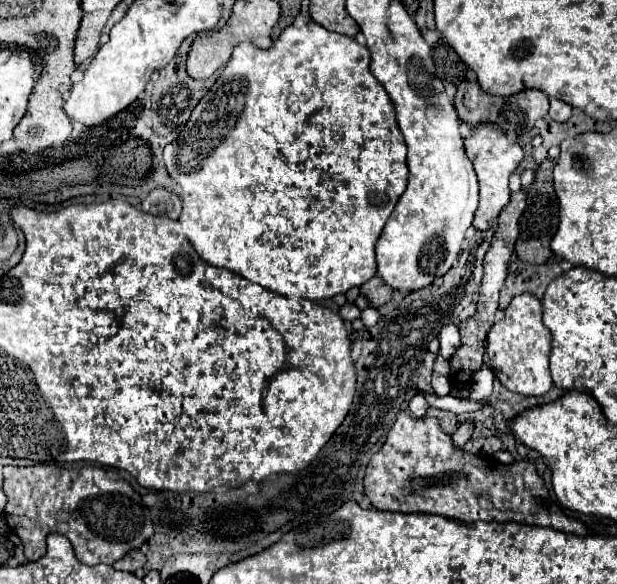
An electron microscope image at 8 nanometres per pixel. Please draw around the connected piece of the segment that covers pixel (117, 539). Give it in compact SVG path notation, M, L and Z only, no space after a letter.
M6 466L3 469L3 492L7 496L7 506L3 516L7 524L15 530L25 546L27 560L39 560L45 554L45 536L55 532L69 538L77 558L87 564L113 564L115 560L123 558L129 550L139 548L153 536L153 522L151 514L145 506L145 526L143 526L143 502L141 496L131 488L127 480L119 476L117 470L105 470L101 466L83 466L77 470L59 468L59 466Z

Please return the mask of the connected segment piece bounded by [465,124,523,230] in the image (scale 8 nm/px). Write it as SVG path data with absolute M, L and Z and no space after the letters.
M479 124L479 128L473 128L465 138L465 150L479 178L479 208L475 212L473 226L479 230L489 230L499 212L509 202L509 176L523 160L523 148L517 142L511 142L509 136L505 132L499 132L499 128L495 128L493 124Z

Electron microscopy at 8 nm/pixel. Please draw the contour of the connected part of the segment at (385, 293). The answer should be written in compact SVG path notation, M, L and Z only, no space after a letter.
M375 276L375 278L371 278L369 282L365 282L361 286L361 294L365 298L369 298L373 308L379 308L381 304L385 304L393 296L393 288L383 284L383 280L379 280L379 276Z

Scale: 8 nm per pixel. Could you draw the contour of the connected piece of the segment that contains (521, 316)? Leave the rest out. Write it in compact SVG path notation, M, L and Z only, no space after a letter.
M519 294L505 308L501 320L497 320L487 336L487 354L495 364L495 374L511 392L523 396L543 396L553 386L549 374L551 334L541 322L541 302L531 294Z

